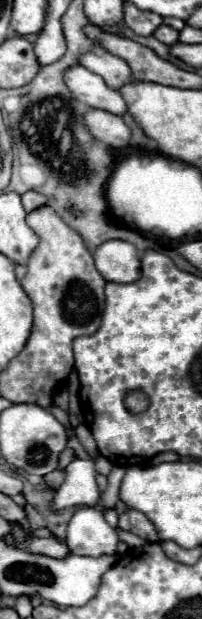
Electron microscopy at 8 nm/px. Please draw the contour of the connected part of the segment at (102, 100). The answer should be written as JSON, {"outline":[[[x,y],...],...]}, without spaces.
{"outline":[[[74,65],[64,73],[64,83],[72,97],[86,107],[104,109],[116,115],[126,113],[126,103],[116,89],[110,89],[100,75],[90,73],[82,65]]]}

